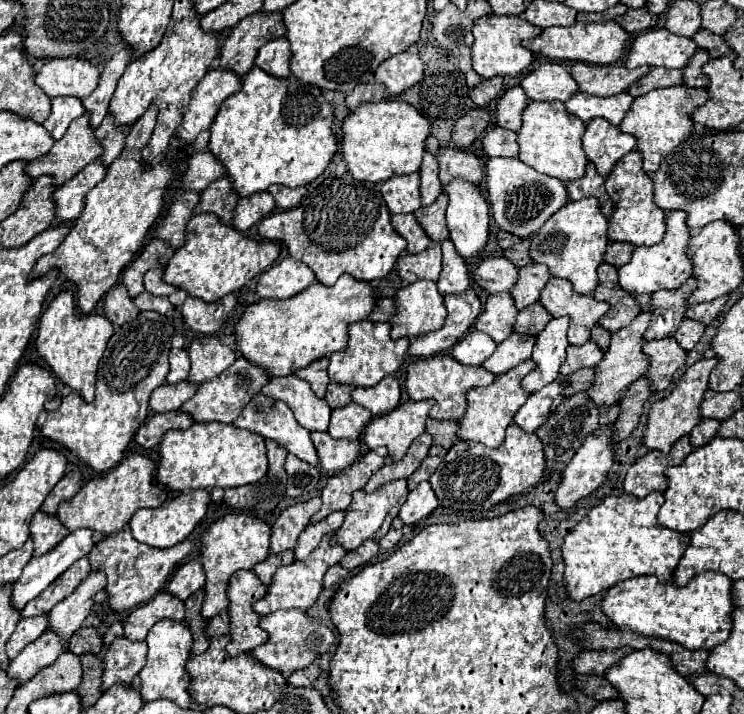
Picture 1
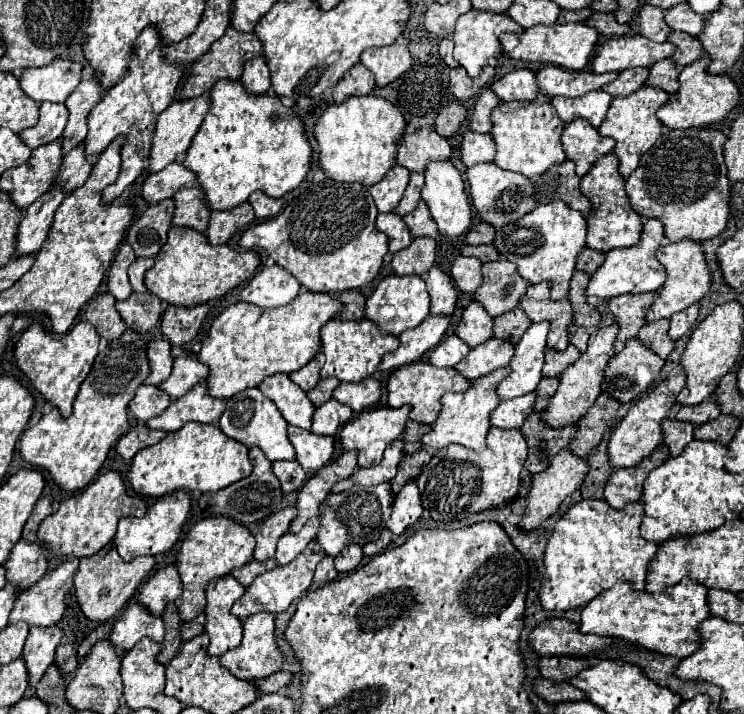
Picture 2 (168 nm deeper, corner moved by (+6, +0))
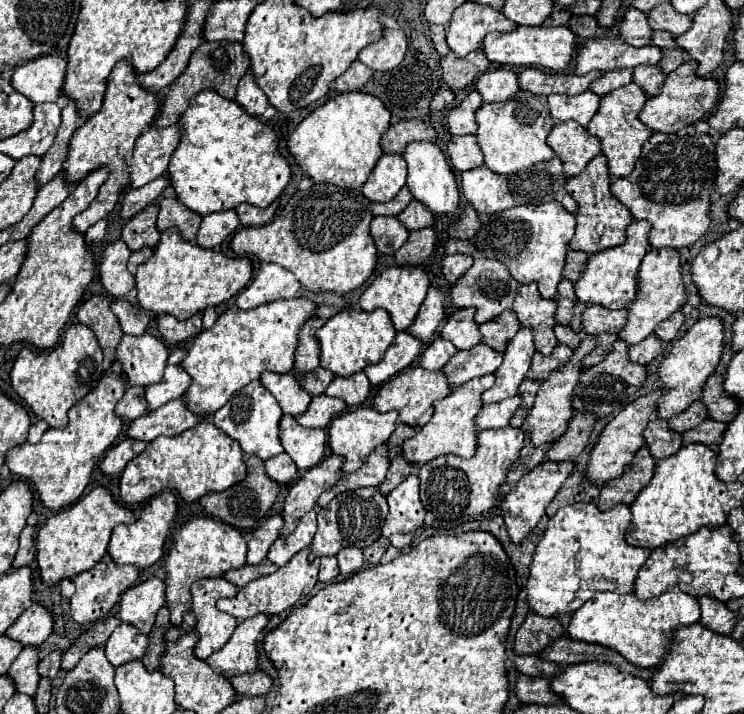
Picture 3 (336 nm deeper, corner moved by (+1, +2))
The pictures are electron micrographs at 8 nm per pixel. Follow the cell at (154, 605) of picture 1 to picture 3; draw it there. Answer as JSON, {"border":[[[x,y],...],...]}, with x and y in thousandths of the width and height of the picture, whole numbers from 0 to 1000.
{"border":[[[164,870],[153,881],[153,887],[148,889],[148,895],[140,903],[142,920],[153,934],[161,934],[180,923],[191,923],[191,917],[196,917],[199,906],[202,906],[199,889],[185,887],[185,881],[180,881],[180,875],[169,875],[169,870]]]}

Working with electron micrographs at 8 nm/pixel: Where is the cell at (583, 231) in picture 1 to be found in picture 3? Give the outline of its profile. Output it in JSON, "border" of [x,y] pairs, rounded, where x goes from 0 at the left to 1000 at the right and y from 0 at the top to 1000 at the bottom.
{"border":[[[739,282],[728,287],[696,287],[667,301],[648,301],[645,307],[648,321],[634,335],[645,357],[675,366],[702,399],[720,394],[728,416],[745,419],[750,396],[755,394],[755,377],[761,374],[761,354],[772,332],[774,304],[755,293],[755,287]]]}

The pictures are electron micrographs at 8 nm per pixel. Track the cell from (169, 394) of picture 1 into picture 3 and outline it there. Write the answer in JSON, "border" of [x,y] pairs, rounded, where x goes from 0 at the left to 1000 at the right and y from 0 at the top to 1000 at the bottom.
{"border":[[[175,542],[169,548],[169,553],[159,562],[156,567],[156,581],[161,581],[164,587],[183,587],[196,581],[196,559],[194,559],[194,545],[191,542]]]}

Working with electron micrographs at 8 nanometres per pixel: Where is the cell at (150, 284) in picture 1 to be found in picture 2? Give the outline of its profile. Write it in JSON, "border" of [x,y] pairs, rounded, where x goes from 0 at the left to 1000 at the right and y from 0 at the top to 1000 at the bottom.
{"border":[[[181,363],[176,368],[176,374],[173,374],[173,394],[176,394],[176,399],[179,399],[181,408],[187,408],[187,410],[198,408],[195,396],[192,396],[192,388],[195,388],[195,380],[200,374],[206,374],[206,368],[208,368],[206,363]]]}

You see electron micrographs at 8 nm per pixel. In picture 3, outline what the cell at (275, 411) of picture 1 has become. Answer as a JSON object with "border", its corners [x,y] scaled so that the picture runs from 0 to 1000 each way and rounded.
{"border":[[[339,534],[328,545],[317,548],[309,556],[309,562],[285,581],[285,590],[293,601],[298,601],[312,615],[317,615],[328,629],[328,634],[341,634],[358,646],[363,640],[382,634],[379,618],[376,618],[376,601],[374,601],[379,581],[382,578],[374,562],[368,562],[368,553],[363,553],[349,534]]]}

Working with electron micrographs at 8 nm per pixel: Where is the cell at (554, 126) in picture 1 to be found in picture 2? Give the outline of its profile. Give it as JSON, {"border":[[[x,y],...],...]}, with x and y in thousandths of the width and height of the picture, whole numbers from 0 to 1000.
{"border":[[[724,136],[714,144],[708,141],[671,144],[660,158],[660,172],[663,178],[657,189],[668,206],[663,228],[673,237],[719,248],[730,245],[730,239],[735,239],[741,231],[757,228],[762,223],[751,197],[759,172],[749,167],[749,158],[743,155],[743,147],[738,144],[735,136]]]}

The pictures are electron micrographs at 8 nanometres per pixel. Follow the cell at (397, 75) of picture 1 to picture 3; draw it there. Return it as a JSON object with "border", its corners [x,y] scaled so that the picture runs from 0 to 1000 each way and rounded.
{"border":[[[516,41],[519,46],[508,60],[489,66],[481,83],[503,99],[527,99],[535,94],[548,71],[548,55],[538,41]]]}

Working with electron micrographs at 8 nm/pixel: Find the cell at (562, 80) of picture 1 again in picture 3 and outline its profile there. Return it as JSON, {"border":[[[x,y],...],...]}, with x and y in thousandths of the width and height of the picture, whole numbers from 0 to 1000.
{"border":[[[661,97],[642,108],[640,125],[645,127],[651,144],[669,144],[683,141],[699,127],[696,105],[683,97]]]}

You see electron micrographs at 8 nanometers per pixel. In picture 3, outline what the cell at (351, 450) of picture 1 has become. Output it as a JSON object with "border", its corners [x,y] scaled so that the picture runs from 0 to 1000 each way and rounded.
{"border":[[[382,581],[376,592],[376,618],[403,660],[419,657],[438,640],[438,604],[411,601],[395,584]]]}

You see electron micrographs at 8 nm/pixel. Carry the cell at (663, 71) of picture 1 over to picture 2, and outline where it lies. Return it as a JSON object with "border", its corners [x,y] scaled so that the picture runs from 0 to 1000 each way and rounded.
{"border":[[[853,94],[853,97],[840,97],[832,102],[832,108],[813,119],[810,127],[816,127],[819,133],[829,136],[829,133],[845,133],[848,127],[856,127],[862,119],[867,119],[867,111],[870,111],[870,97],[862,97],[862,94]]]}

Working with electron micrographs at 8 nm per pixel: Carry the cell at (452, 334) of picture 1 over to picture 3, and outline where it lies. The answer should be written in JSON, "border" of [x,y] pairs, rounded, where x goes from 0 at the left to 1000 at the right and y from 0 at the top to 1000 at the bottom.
{"border":[[[538,464],[530,475],[530,480],[522,486],[516,503],[505,511],[495,511],[489,520],[497,531],[500,539],[511,539],[516,534],[522,534],[524,528],[530,528],[532,522],[538,522],[540,517],[546,517],[548,511],[554,511],[562,500],[562,494],[567,492],[573,480],[567,480],[567,475],[554,472],[546,464]]]}

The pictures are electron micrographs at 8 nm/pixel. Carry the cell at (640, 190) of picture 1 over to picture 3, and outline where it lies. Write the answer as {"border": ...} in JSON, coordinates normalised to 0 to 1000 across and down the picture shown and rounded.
{"border":[[[812,217],[798,220],[780,245],[766,248],[761,265],[780,287],[774,298],[774,326],[766,338],[769,349],[796,357],[841,338],[841,315],[847,315],[852,307],[847,304],[847,296],[820,270],[820,239],[817,223]]]}

